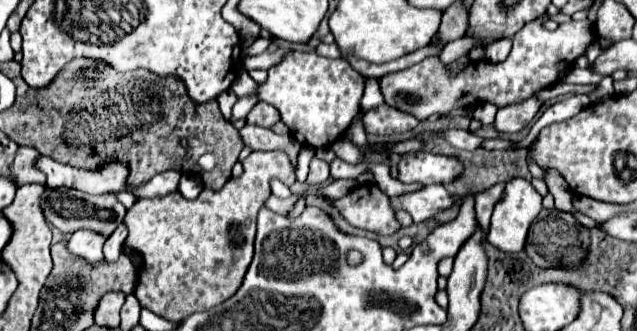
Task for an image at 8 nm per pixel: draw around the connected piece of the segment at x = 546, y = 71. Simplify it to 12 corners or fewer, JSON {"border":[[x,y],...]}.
{"border":[[545,16],[499,64],[449,74],[437,56],[383,76],[385,102],[425,120],[477,102],[531,98],[597,38]]}

